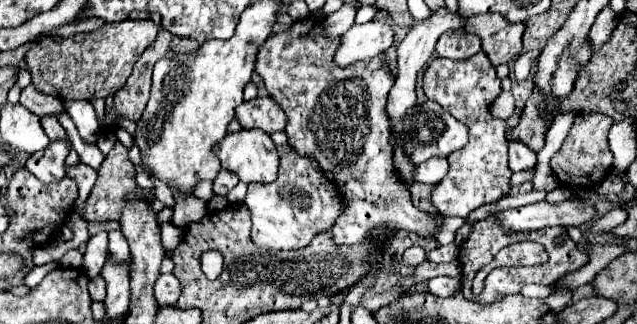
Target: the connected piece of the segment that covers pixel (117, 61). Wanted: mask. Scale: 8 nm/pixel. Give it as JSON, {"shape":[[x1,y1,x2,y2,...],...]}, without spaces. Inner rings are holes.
{"shape":[[121,21,107,23,103,29,93,33,77,33,73,37,45,37,31,43,25,53,25,65,31,73,33,85,43,95,59,99,107,99,115,95,131,75,135,61,155,41,159,27,153,21]]}

